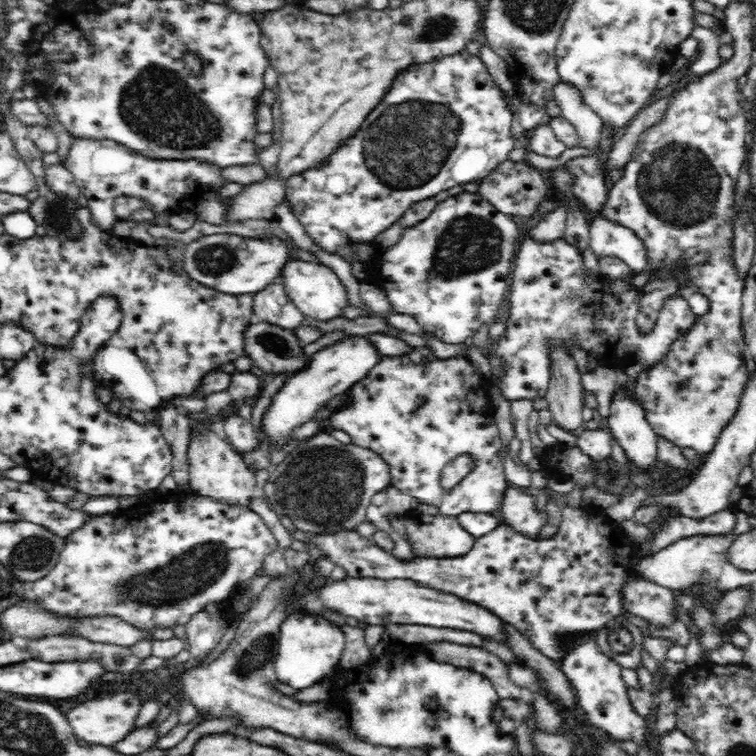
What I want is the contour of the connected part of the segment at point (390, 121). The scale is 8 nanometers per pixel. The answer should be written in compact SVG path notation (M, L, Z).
M467 49L408 65L389 82L387 90L354 136L340 142L322 164L290 176L284 189L287 206L312 239L325 250L345 256L359 281L369 270L368 262L352 259L346 243L373 243L376 236L400 220L412 203L457 185L479 184L498 164L509 159L516 140L511 132L513 113L504 101L504 92L494 82L480 56L470 54Z

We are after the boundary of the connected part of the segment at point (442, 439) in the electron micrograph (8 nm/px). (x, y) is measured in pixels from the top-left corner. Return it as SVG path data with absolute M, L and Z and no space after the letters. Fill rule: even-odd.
M414 346L399 355L380 355L372 368L348 389L346 402L332 410L328 420L332 428L349 434L352 444L380 456L388 466L390 484L419 503L434 506L441 515L455 517L466 511L493 513L499 509L507 481L502 455L504 444L488 398L488 386L490 378L480 378L467 357L438 359L428 346ZM460 455L469 456L473 467L457 488L446 489L440 481L444 467Z

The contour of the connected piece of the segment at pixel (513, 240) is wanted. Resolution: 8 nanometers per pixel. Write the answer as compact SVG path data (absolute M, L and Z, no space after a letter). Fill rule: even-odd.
M460 192L437 202L424 220L404 227L400 240L386 248L384 264L388 266L380 270L378 282L384 282L392 312L411 316L426 332L446 343L464 343L482 324L495 322L508 295L518 238L517 223L511 215L498 211L480 192Z

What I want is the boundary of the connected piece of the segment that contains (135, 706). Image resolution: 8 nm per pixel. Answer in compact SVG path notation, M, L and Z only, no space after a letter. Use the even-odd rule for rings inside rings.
M118 690L116 693L110 693L104 698L90 700L86 704L78 704L72 710L64 714L68 724L76 737L90 744L106 746L110 748L114 742L122 740L128 732L134 730L133 722L140 705L146 700L142 696L136 696L131 692Z

